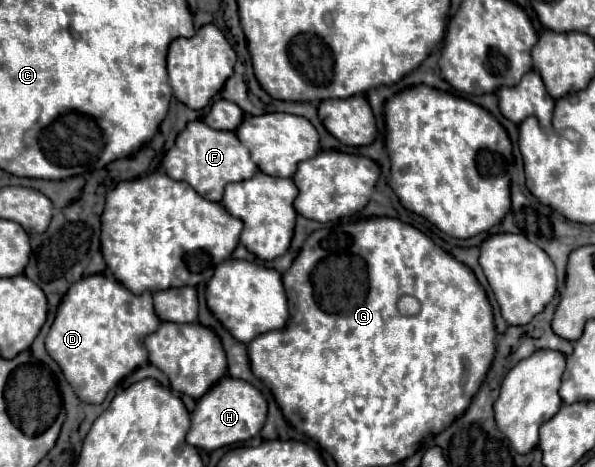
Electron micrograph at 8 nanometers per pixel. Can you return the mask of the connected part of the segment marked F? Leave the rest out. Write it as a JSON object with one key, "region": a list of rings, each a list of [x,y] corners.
{"region":[[[193,120],[185,126],[183,132],[179,132],[173,148],[163,156],[163,170],[173,180],[185,180],[187,184],[191,184],[191,188],[195,188],[199,196],[219,202],[225,184],[247,180],[247,176],[253,176],[257,172],[257,166],[235,132],[213,130],[203,120]]]}

